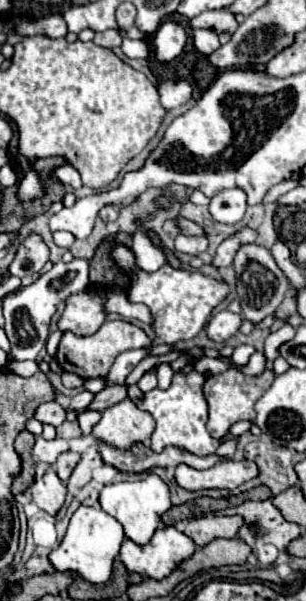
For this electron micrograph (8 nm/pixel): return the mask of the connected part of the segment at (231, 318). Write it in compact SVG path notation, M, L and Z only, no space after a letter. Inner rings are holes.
M228 309L216 313L206 331L208 331L208 337L212 341L218 341L218 343L226 343L238 329L240 329L240 323L242 323L242 315L240 313L232 313Z

